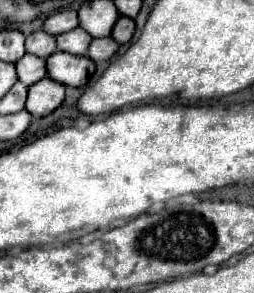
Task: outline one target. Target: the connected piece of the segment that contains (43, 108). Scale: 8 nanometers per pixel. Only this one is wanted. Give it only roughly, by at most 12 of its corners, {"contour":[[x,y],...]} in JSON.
{"contour":[[44,78],[28,88],[26,110],[48,116],[64,100],[64,84]]}

